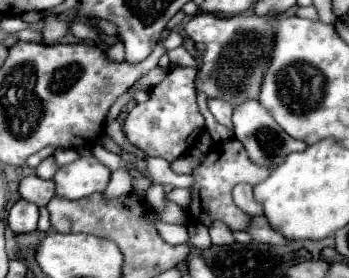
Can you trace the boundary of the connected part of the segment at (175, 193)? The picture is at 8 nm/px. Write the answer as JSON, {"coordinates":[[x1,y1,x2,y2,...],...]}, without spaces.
{"coordinates":[[173,188,171,192,169,192,169,200,178,204,182,208,186,208,191,201,191,191,189,188]]}

